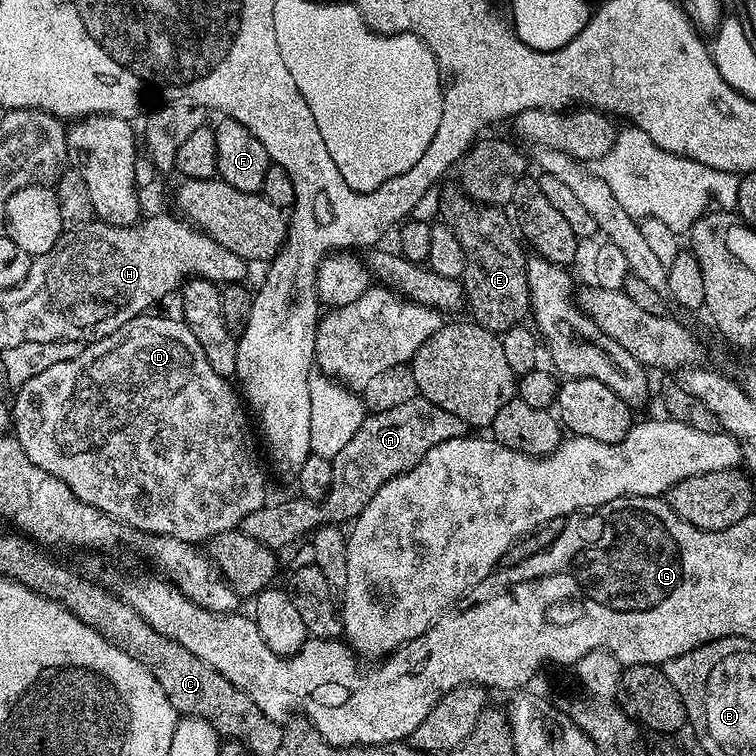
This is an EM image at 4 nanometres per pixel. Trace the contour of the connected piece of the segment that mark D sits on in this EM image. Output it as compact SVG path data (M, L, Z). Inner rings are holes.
M145 314L135 316L126 326L114 330L101 340L83 345L80 353L70 360L54 362L42 370L42 374L34 374L30 382L19 385L15 389L16 401L11 401L12 428L17 442L26 450L26 458L34 462L34 466L42 466L46 474L54 474L54 478L62 478L82 502L102 510L108 516L120 521L129 529L137 528L137 533L154 536L169 536L184 540L188 544L203 545L212 537L235 529L241 520L254 510L258 510L269 499L268 480L264 477L264 468L260 465L260 456L256 453L258 440L250 423L249 413L238 395L225 377L214 374L210 362L206 362L206 354L202 354L202 346L198 346L198 338L184 323L183 319L171 320L168 316L152 316Z

